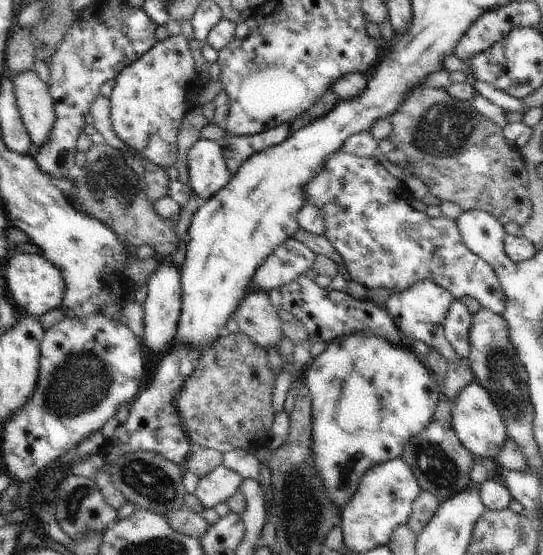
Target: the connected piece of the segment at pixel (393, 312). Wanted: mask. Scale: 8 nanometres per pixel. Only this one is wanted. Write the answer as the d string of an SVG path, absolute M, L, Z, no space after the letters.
M420 280L408 286L405 290L390 295L383 308L393 317L397 328L407 338L425 342L447 361L457 361L459 360L457 353L449 344L443 328L448 308L453 304L454 300L454 296L440 284L432 280Z

